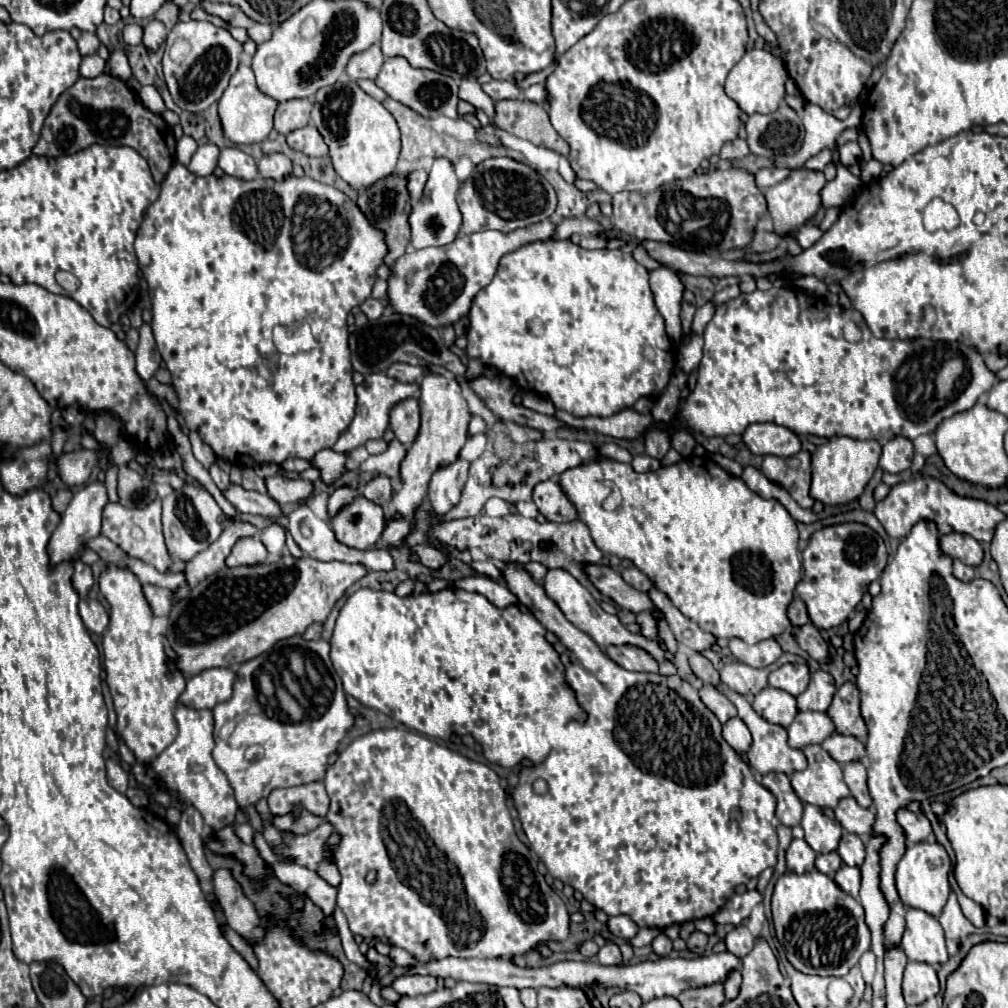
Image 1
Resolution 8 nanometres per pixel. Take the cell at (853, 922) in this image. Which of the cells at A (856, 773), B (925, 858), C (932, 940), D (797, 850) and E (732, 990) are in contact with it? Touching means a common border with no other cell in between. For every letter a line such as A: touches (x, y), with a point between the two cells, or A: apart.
A: apart
B: apart
C: apart
D: touches (802, 873)
E: apart

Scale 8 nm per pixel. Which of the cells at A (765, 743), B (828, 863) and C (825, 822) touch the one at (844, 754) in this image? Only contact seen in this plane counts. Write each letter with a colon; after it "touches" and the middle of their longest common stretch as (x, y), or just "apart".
A: apart
B: apart
C: apart

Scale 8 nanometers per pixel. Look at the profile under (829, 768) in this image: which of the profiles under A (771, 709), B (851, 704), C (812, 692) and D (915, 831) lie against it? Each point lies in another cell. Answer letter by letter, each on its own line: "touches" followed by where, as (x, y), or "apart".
A: apart
B: apart
C: apart
D: apart

